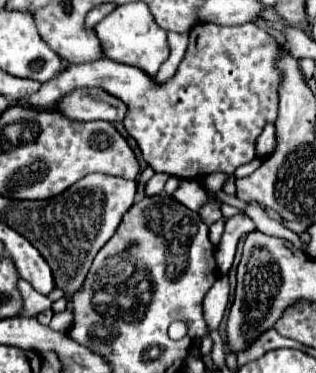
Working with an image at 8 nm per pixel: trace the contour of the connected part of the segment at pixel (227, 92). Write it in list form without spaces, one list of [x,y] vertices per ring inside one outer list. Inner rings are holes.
[[[198,22],[190,30],[188,50],[176,70],[176,74],[158,84],[152,76],[146,76],[140,68],[118,64],[114,60],[102,58],[90,64],[72,64],[56,78],[42,84],[42,88],[32,94],[28,105],[34,108],[49,109],[58,98],[74,90],[76,86],[100,86],[112,96],[120,98],[128,114],[124,118],[126,132],[138,142],[144,160],[154,168],[154,172],[164,172],[178,178],[202,178],[212,172],[234,174],[234,170],[250,160],[254,160],[254,144],[266,124],[276,120],[278,112],[278,88],[282,84],[282,72],[276,68],[280,58],[280,44],[264,28],[256,24],[240,26],[214,26]]]

